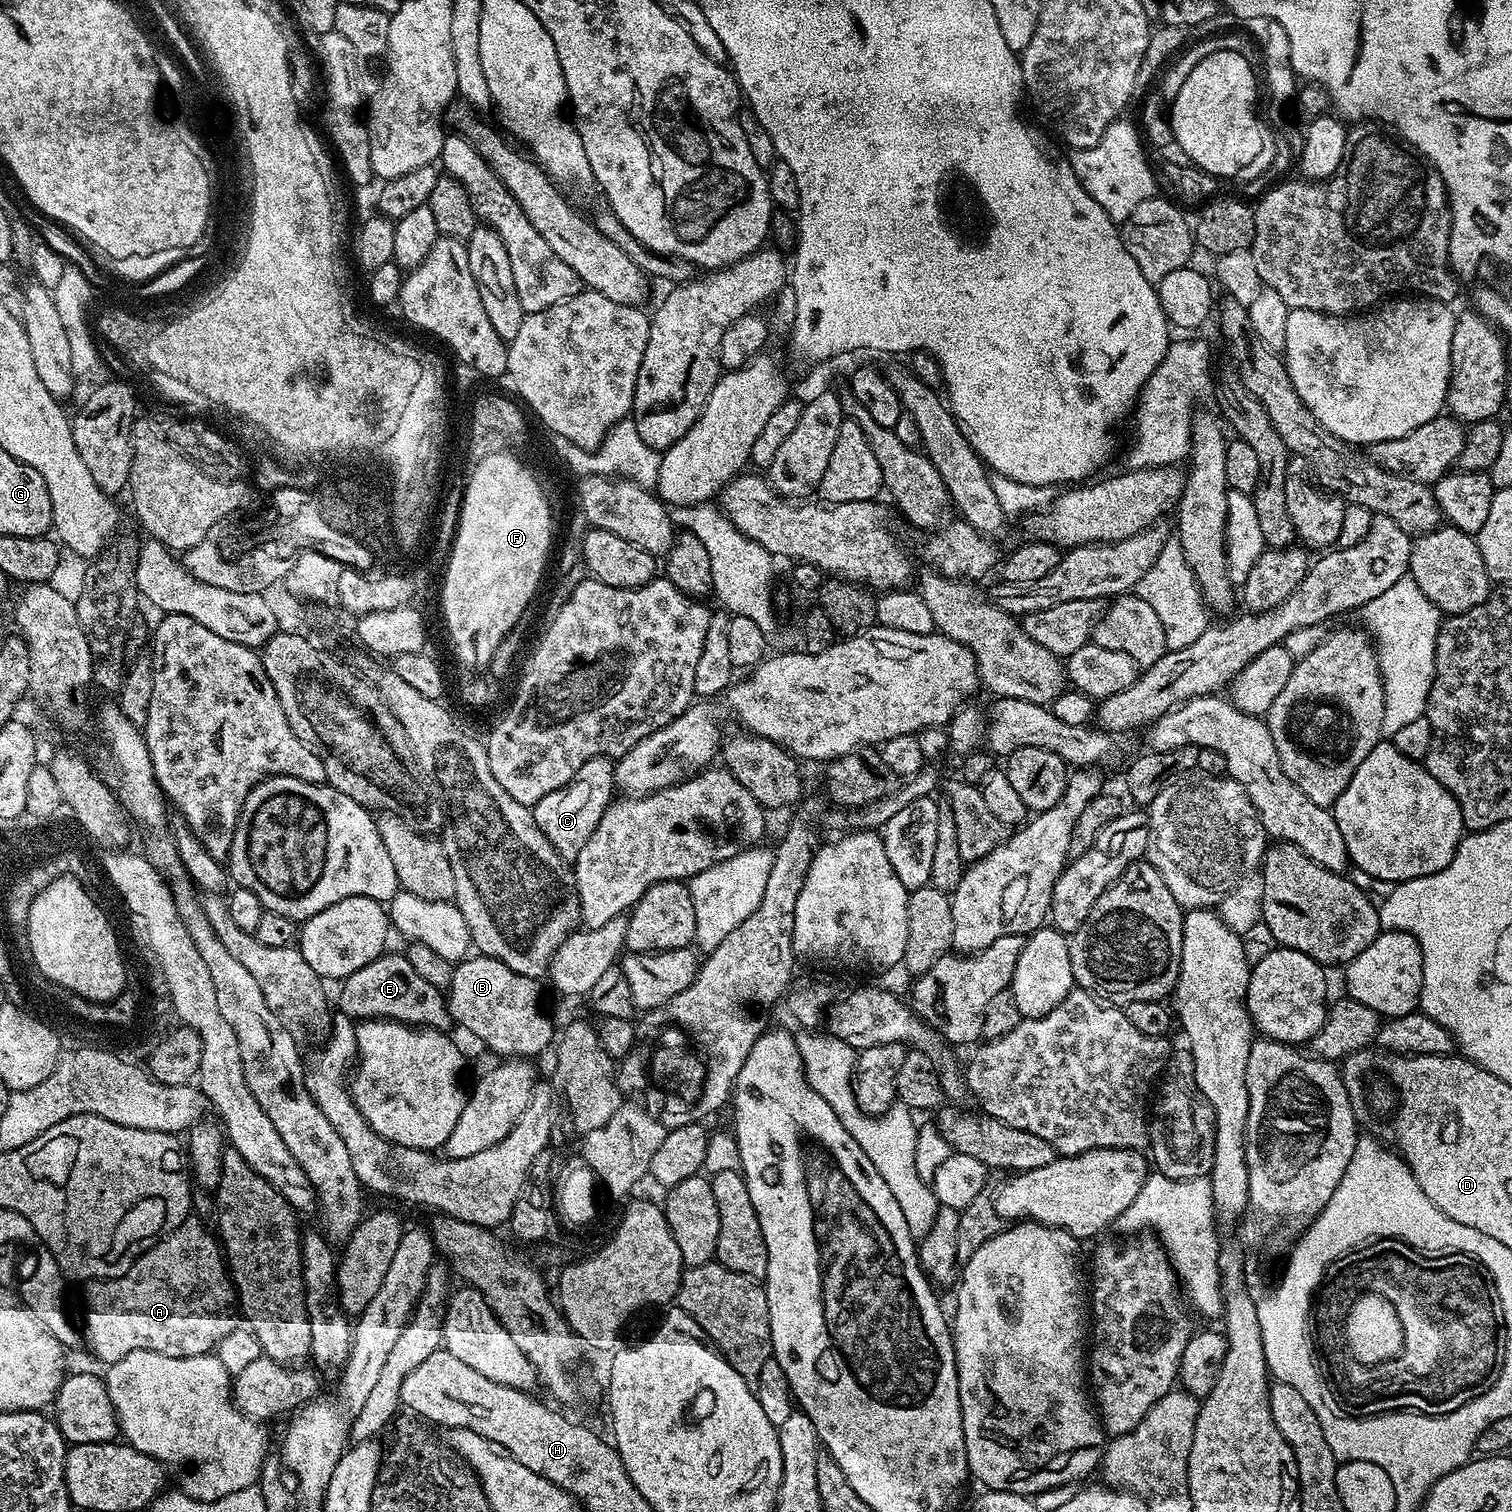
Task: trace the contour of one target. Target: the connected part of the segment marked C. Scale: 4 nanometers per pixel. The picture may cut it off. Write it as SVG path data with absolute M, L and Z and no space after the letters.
M613 757L590 758L586 766L582 766L582 770L574 774L569 784L554 790L554 794L546 794L546 798L531 805L532 817L534 822L538 822L538 830L546 834L546 838L552 843L554 850L558 850L560 857L575 862L582 846L586 846L590 834L594 834L602 814L606 814L616 791L616 766Z

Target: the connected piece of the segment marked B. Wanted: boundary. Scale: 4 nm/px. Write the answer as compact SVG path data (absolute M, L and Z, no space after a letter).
M479 954L469 955L467 958L459 961L453 967L452 970L452 981L450 982L450 986L446 989L446 999L448 1001L448 1013L452 1015L453 1021L457 1025L461 1024L462 1027L465 1028L466 1031L469 1032L472 1036L477 1036L478 1039L481 1040L482 1043L485 1044L486 1047L489 1048L492 1052L497 1052L497 1057L500 1058L536 1058L532 1056L536 1056L539 1052L549 1051L550 1045L554 1040L554 1032L552 1036L552 1020L550 1017L544 1013L544 996L540 993L540 984L541 981L539 979L523 976L522 974L518 974L514 970L510 970L510 966L506 966L502 962L498 962L494 958L490 958L489 956L481 956Z

